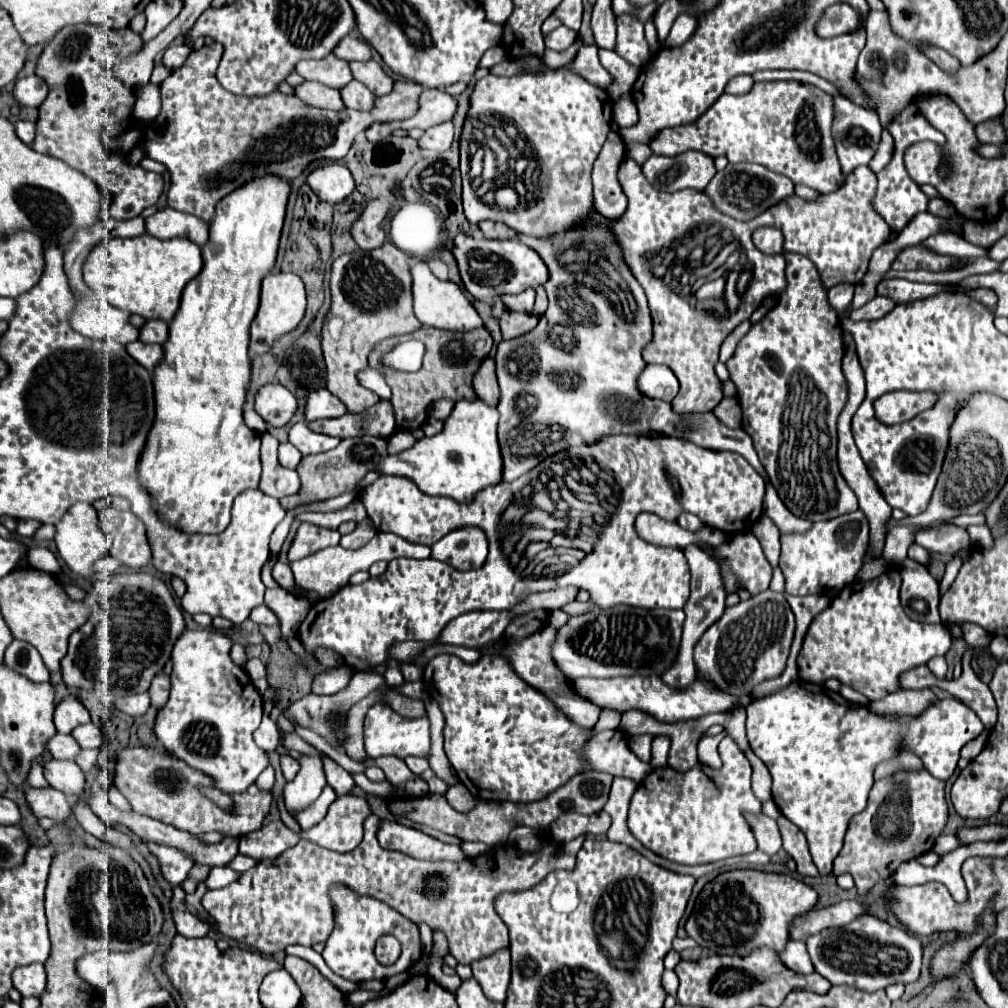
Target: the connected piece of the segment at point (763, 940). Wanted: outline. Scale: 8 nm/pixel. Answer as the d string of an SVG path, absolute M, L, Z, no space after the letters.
M739 869L717 875L699 893L685 931L707 953L749 955L757 947L783 951L791 939L793 919L817 907L817 893L791 875Z

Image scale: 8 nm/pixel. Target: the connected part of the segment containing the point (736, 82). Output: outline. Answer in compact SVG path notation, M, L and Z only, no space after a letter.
M741 75L741 77L731 79L731 83L727 83L725 93L731 93L731 95L745 95L745 93L751 91L751 87L753 87L751 75Z

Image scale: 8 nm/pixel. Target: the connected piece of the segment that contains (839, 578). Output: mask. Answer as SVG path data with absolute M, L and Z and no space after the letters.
M859 509L829 521L819 521L807 533L781 535L779 567L785 575L785 591L789 595L813 595L827 593L829 589L843 589L859 573L867 547L869 521Z

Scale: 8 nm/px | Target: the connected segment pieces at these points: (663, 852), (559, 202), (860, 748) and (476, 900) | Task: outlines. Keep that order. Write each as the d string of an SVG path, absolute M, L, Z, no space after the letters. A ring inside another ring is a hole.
M725 737L719 743L719 755L723 761L721 769L713 769L703 763L697 763L695 767L691 767L685 773L681 773L669 765L653 769L643 779L643 783L639 783L639 787L631 799L631 805L629 805L627 827L633 833L633 837L637 841L641 841L653 853L657 853L673 863L681 863L681 865L703 865L703 863L729 859L735 855L753 853L757 849L757 841L755 841L751 825L743 817L743 813L761 815L761 801L755 799L755 795L751 791L751 765L731 737Z
M551 69L543 75L523 73L517 77L483 77L477 81L471 95L471 109L465 119L461 135L461 175L463 175L463 207L465 217L471 223L481 223L485 219L503 221L519 233L551 233L551 229L575 229L577 223L589 219L594 208L591 167L607 139L611 125L611 99L607 91L591 85L589 81L569 73ZM485 113L499 113L513 119L519 133L525 133L533 151L539 157L545 179L539 183L541 193L535 205L527 209L501 211L497 207L487 207L475 195L469 177L469 145L473 137L475 123Z
M795 681L777 693L755 699L745 709L747 739L751 743L751 749L767 765L773 777L773 801L783 811L783 815L805 833L813 863L817 865L821 875L831 873L833 859L843 847L849 819L865 809L869 791L873 787L873 771L879 763L897 757L901 751L909 751L923 761L925 769L933 777L947 781L957 769L961 747L983 731L981 719L967 705L953 697L933 701L917 717L877 715L869 707L843 699L841 693L831 691L825 685L803 681Z
M369 815L365 823L365 837L359 847L355 847L349 853L337 853L323 849L315 843L297 843L291 847L291 851L285 851L283 855L275 859L263 859L253 869L245 871L237 881L233 881L227 887L207 891L203 897L203 907L211 913L211 917L217 921L217 927L223 935L247 943L249 947L257 949L259 953L273 955L277 951L283 951L287 945L315 945L319 941L325 941L331 931L335 929L335 909L333 901L329 897L329 891L333 885L343 885L357 895L367 895L377 901L387 903L389 907L395 907L401 915L411 919L413 923L427 923L431 929L441 929L449 939L449 953L463 965L471 965L473 961L485 959L493 955L495 951L509 949L509 929L495 911L495 899L501 893L517 893L533 889L537 883L541 883L549 873L565 869L575 869L575 857L573 855L561 855L553 857L553 853L559 849L559 845L551 843L547 835L543 835L543 849L539 853L523 853L517 847L511 845L499 845L487 855L465 859L463 863L423 863L417 859L411 859L399 851L383 849L375 837L375 819L377 815Z

